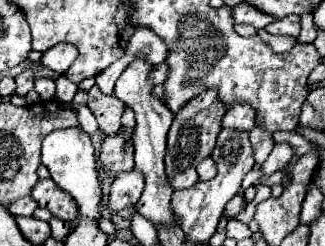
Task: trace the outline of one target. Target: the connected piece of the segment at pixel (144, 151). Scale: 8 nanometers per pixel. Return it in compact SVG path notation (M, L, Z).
M145 60L131 62L123 70L123 74L117 78L115 96L119 100L123 100L129 108L133 108L135 120L137 120L135 134L133 134L133 140L135 140L135 168L137 168L137 172L143 174L145 188L143 188L143 194L141 194L139 202L135 204L135 208L153 226L171 228L171 226L179 226L179 220L175 220L175 212L171 212L171 194L173 194L173 188L169 186L169 182L165 178L163 158L165 158L165 138L167 138L167 132L169 132L173 116L171 116L169 108L159 98L151 96L151 88L153 86L151 86L151 82L147 78L149 72L151 72L151 68L153 68L153 64L149 64Z

